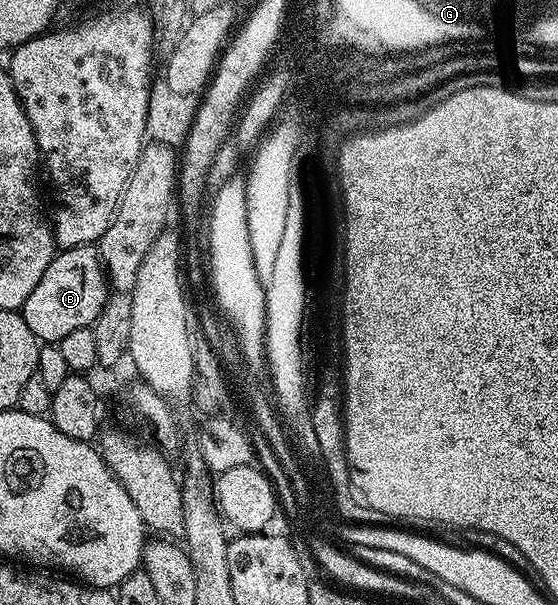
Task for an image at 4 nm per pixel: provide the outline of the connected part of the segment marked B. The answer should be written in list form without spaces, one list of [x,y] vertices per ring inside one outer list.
[[[92,244],[78,245],[56,254],[21,312],[25,323],[40,342],[58,343],[72,331],[90,328],[103,313],[108,296],[109,286],[98,250]]]

